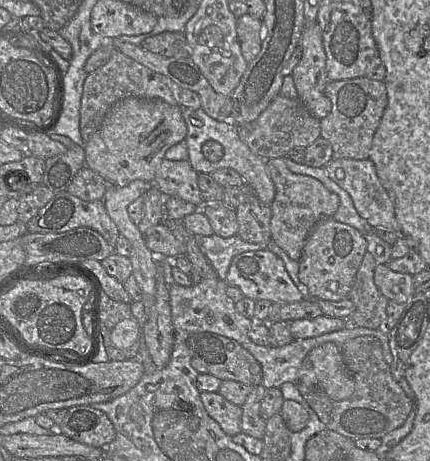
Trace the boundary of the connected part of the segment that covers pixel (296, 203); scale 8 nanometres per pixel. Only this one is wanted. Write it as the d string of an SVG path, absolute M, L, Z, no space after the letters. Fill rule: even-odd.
M285 157L266 160L270 177L275 185L275 197L271 206L271 239L293 260L299 260L305 241L313 227L325 218L332 218L339 207L339 197L319 180L304 174L292 173Z

